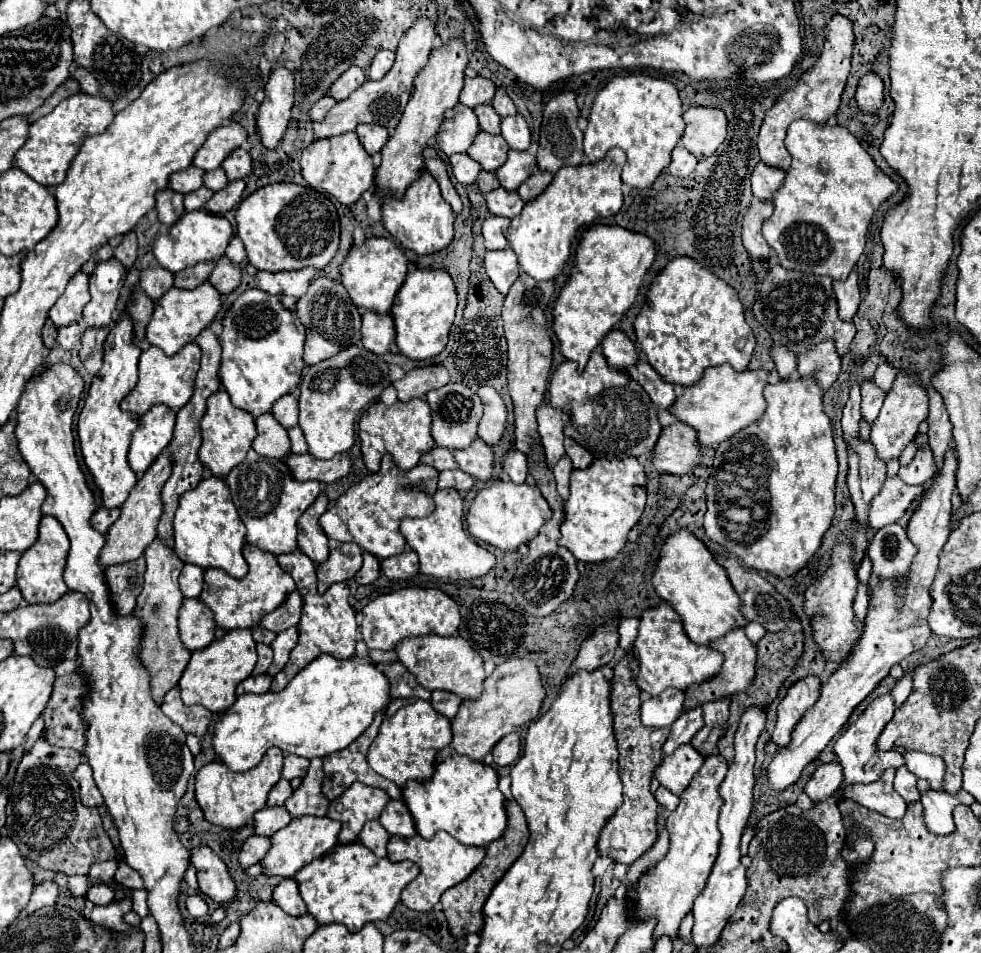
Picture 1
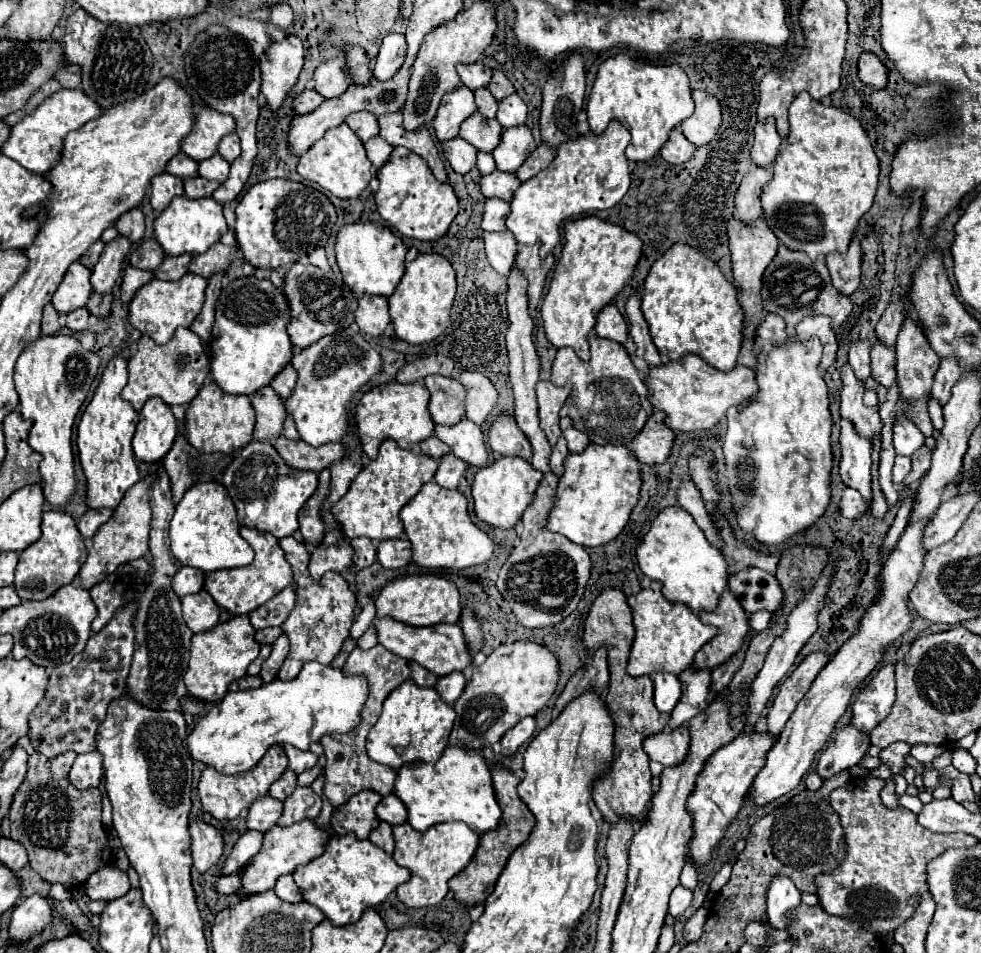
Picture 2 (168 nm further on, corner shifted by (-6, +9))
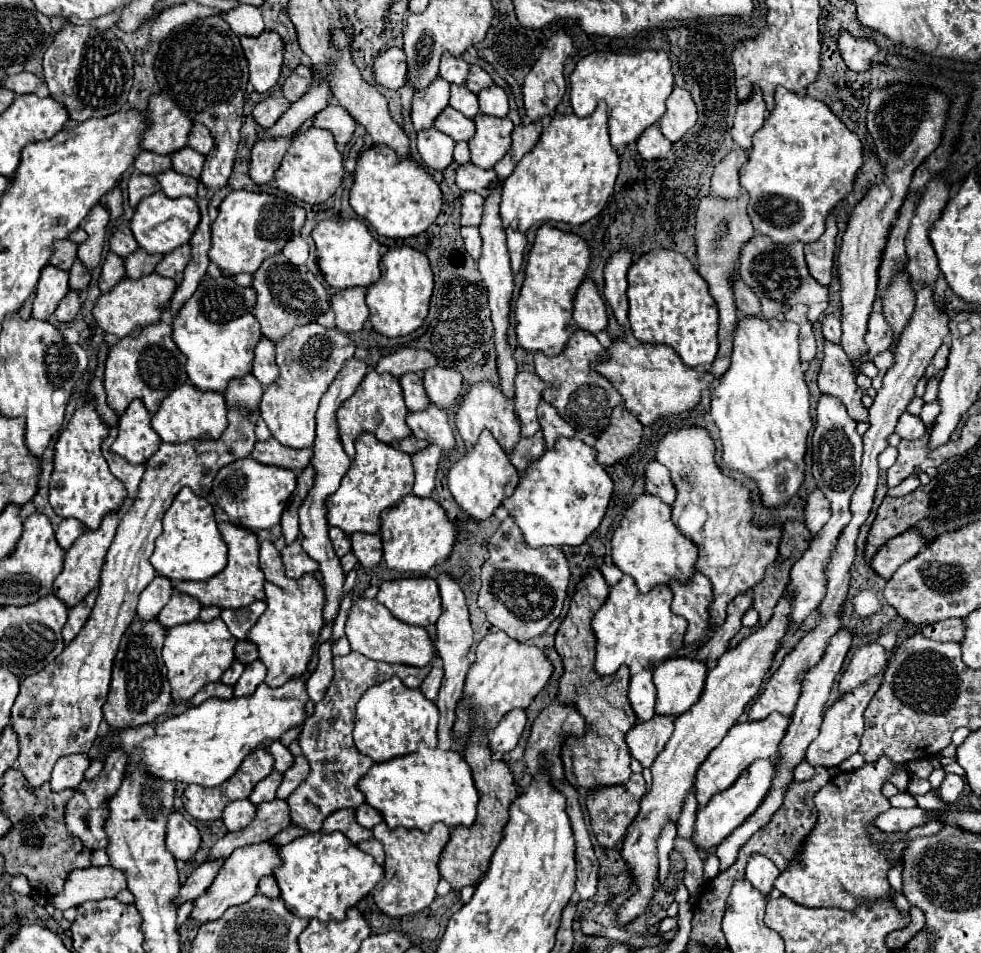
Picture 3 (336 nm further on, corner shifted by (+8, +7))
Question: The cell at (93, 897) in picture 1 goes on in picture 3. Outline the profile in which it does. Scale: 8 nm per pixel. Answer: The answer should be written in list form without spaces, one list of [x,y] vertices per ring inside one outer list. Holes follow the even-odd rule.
[[[91,866],[85,870],[73,870],[71,876],[65,880],[63,892],[47,898],[47,902],[59,910],[67,910],[73,906],[81,906],[83,902],[89,900],[115,898],[115,894],[125,888],[127,888],[127,878],[123,870],[117,870],[113,866],[103,866],[103,868]]]

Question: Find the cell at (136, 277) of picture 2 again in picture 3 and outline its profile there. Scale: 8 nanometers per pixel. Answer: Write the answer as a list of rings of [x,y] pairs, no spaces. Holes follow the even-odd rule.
[[[107,252],[103,268],[101,268],[101,278],[99,278],[99,290],[105,294],[109,292],[121,278],[125,276],[125,266],[123,258],[119,258],[115,252]]]

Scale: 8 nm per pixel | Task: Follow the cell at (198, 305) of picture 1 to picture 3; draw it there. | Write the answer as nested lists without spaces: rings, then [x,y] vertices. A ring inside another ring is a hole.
[[[149,274],[141,276],[139,280],[121,278],[117,286],[113,286],[107,294],[101,294],[93,306],[93,318],[99,328],[103,328],[107,334],[115,334],[117,338],[139,334],[143,326],[155,324],[161,318],[161,308],[171,300],[177,284],[175,280],[165,280],[163,276]]]

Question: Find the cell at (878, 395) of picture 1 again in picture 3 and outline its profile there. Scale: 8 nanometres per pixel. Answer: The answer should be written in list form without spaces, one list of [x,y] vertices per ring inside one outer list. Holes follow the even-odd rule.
[[[875,308],[871,312],[869,330],[867,330],[865,342],[869,346],[869,358],[873,354],[877,354],[877,352],[883,352],[885,348],[889,348],[893,344],[893,330],[887,324],[887,320],[885,320],[885,316],[883,316],[883,312],[879,308]]]

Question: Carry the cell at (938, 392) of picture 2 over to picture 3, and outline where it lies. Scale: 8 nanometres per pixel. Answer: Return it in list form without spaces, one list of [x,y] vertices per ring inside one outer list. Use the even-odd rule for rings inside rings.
[[[945,342],[945,344],[941,344],[941,348],[935,352],[935,356],[933,356],[931,364],[927,366],[927,370],[925,370],[927,378],[935,376],[939,370],[943,370],[943,368],[945,368],[945,364],[947,364],[947,356],[949,356],[949,344]]]

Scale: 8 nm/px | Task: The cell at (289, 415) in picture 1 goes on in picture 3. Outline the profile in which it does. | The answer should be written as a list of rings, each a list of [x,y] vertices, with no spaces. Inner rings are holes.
[[[261,336],[259,344],[255,346],[255,358],[253,358],[253,368],[251,374],[263,384],[267,386],[269,382],[273,382],[277,378],[277,364],[275,364],[275,344],[271,340],[267,340],[265,336]]]

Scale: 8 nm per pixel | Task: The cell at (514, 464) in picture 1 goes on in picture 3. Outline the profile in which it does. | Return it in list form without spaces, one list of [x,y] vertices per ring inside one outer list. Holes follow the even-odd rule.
[[[481,380],[477,384],[471,384],[469,390],[461,396],[461,400],[455,404],[453,416],[455,416],[455,426],[457,426],[457,430],[459,430],[467,448],[473,448],[481,430],[489,430],[505,452],[515,448],[517,440],[521,438],[519,436],[519,420],[513,412],[513,400],[507,398],[501,392],[501,388],[493,382],[489,382],[489,380]]]

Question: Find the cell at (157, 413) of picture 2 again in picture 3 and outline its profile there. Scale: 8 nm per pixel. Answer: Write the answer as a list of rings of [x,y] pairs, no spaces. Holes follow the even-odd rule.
[[[133,400],[125,414],[119,418],[119,436],[111,450],[121,454],[129,464],[145,464],[153,452],[157,452],[161,438],[151,430],[151,416],[141,404]]]

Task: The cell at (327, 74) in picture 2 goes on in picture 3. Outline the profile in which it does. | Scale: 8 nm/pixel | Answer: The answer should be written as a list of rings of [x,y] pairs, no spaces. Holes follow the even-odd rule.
[[[297,66],[291,76],[285,80],[281,92],[283,96],[293,102],[293,100],[299,100],[303,94],[305,94],[305,88],[309,88],[309,80],[311,80],[311,68],[307,66]]]

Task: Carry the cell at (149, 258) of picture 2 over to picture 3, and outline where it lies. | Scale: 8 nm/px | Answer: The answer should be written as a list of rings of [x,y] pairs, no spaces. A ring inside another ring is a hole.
[[[123,222],[119,226],[115,226],[115,232],[109,238],[109,250],[113,250],[117,256],[125,258],[135,248],[137,248],[137,242],[133,240],[133,234],[131,234],[129,226],[123,224]]]

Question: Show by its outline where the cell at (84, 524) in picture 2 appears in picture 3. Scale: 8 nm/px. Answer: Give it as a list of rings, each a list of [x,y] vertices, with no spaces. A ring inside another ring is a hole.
[[[67,518],[67,520],[61,520],[61,524],[57,526],[55,538],[57,538],[57,544],[59,544],[63,550],[67,550],[67,548],[71,548],[71,544],[73,544],[83,532],[85,532],[85,530],[81,528],[81,524],[77,524],[77,520]]]

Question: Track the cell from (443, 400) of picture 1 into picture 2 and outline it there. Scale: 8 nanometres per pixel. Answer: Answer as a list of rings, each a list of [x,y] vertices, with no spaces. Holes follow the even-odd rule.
[[[427,376],[425,386],[431,392],[429,412],[435,424],[455,426],[465,418],[465,386],[455,378]]]

